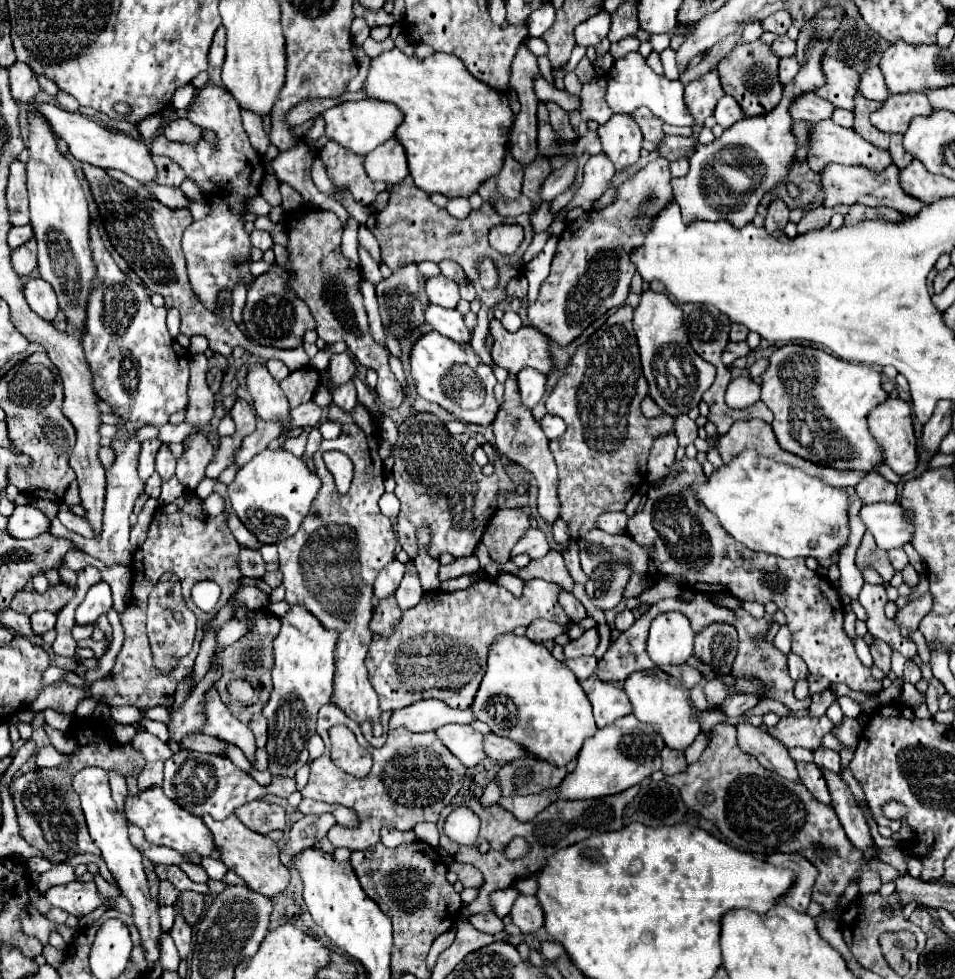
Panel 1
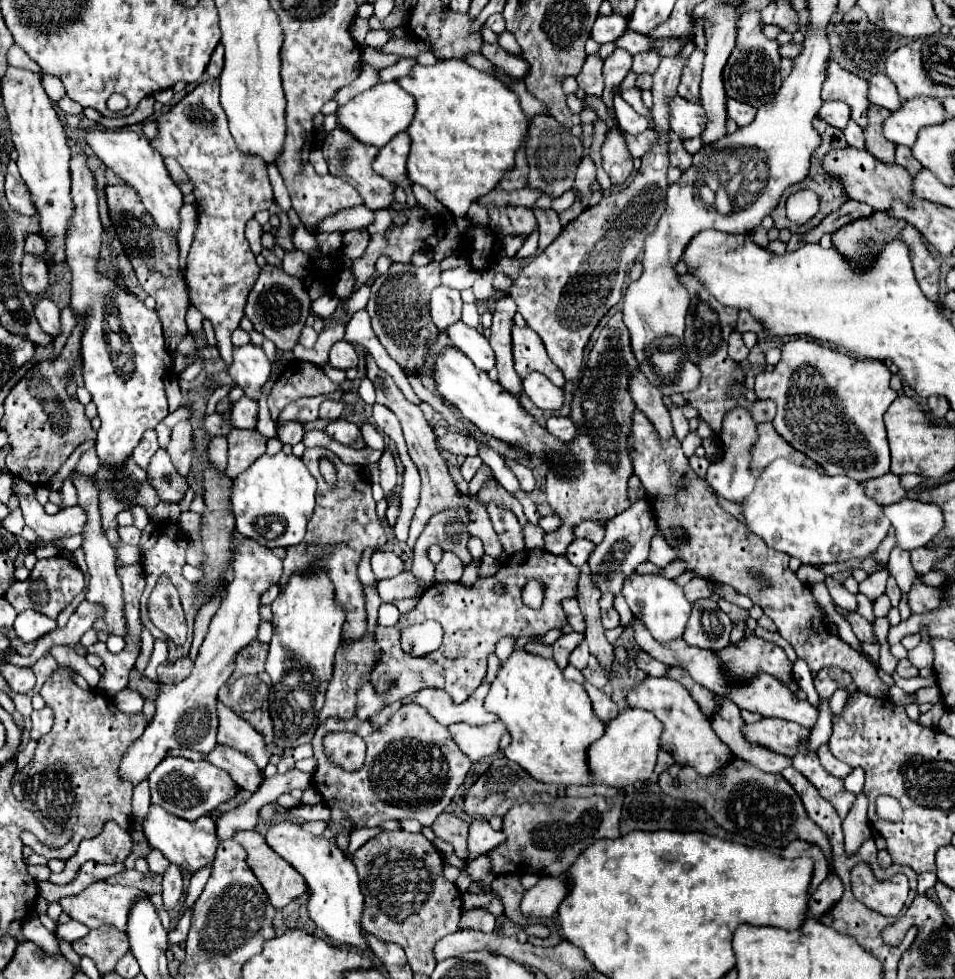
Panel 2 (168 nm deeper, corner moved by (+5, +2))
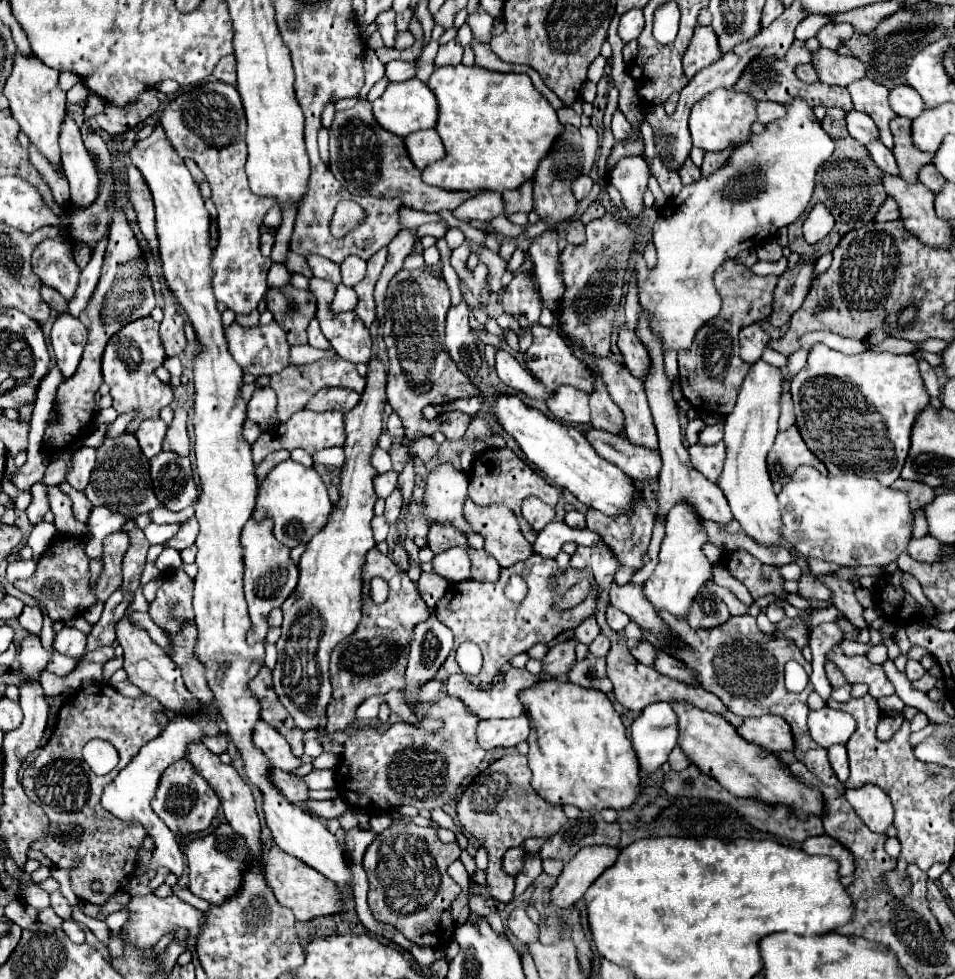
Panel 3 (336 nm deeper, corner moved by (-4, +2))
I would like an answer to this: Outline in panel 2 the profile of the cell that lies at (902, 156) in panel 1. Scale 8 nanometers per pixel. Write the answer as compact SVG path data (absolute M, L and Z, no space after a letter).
M897 146L897 164L901 164L905 170L909 170L909 172L911 172L911 176L919 174L919 172L921 172L921 168L923 168L923 166L913 158L911 150L909 150L909 148L905 148L905 146Z

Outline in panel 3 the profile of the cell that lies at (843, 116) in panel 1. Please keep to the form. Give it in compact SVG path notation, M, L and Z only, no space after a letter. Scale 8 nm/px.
M874 138L868 146L868 152L870 152L870 156L872 156L872 160L876 162L876 166L880 168L880 170L884 170L884 172L888 172L888 174L898 174L898 168L896 168L896 160L894 160L894 156L892 156L892 152L878 140L878 138Z

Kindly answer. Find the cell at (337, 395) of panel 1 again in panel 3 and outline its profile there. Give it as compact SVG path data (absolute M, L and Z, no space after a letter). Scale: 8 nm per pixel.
M300 410L296 412L286 424L280 424L276 430L264 432L254 444L252 444L252 454L254 454L254 464L258 466L270 452L286 448L286 450L294 450L294 448L304 448L306 452L314 452L320 448L328 448L328 446L342 446L346 442L346 434L344 434L344 414L336 412L336 410L328 410L328 412L310 412L310 410Z

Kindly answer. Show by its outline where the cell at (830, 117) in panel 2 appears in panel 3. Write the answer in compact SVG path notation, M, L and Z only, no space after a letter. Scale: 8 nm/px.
M858 110L846 112L846 126L852 138L856 138L860 144L868 144L872 138L878 138L878 128L874 120L868 114L862 114Z

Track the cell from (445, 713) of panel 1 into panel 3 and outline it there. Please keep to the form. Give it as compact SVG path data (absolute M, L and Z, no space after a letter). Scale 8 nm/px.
M510 668L506 672L506 678L504 682L488 688L488 690L478 690L472 682L466 680L464 674L452 674L446 682L446 692L448 696L454 696L458 700L462 700L466 704L466 708L476 714L480 720L490 720L490 718L514 718L514 716L520 716L524 712L522 704L518 702L518 692L526 686L532 686L540 680L542 676L532 676L526 668Z

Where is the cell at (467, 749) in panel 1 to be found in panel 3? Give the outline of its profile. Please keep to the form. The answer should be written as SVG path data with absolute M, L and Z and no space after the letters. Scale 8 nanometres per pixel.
M528 716L508 720L482 720L478 722L476 738L478 744L488 752L492 748L514 748L518 742L524 742L530 732Z

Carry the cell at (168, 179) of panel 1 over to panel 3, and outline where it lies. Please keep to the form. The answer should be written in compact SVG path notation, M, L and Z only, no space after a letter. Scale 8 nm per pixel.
M186 160L186 166L188 166L188 170L190 170L190 174L194 176L194 180L196 180L196 184L198 184L198 188L200 188L200 192L202 192L202 198L206 200L206 198L210 198L210 186L208 186L208 182L206 182L206 178L204 178L204 174L202 174L202 170L192 162L192 160Z

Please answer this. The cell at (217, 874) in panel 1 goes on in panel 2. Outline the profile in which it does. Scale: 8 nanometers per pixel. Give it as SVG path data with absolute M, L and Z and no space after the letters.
M151 848L149 854L143 856L143 858L147 860L149 872L153 872L153 874L163 874L165 872L165 866L169 866L169 862L165 860L165 856L159 850L155 850L155 848Z

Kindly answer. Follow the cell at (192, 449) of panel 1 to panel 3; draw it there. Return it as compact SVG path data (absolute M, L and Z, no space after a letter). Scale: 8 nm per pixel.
M184 408L174 410L174 422L168 426L164 438L164 450L172 450L178 456L190 454L190 440L188 440L188 412Z

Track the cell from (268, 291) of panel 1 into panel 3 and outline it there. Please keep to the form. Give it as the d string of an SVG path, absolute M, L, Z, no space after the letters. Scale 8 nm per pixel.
M286 284L270 288L264 300L266 308L274 314L274 320L286 330L288 344L306 344L306 328L316 316L316 296L310 290L298 290Z

